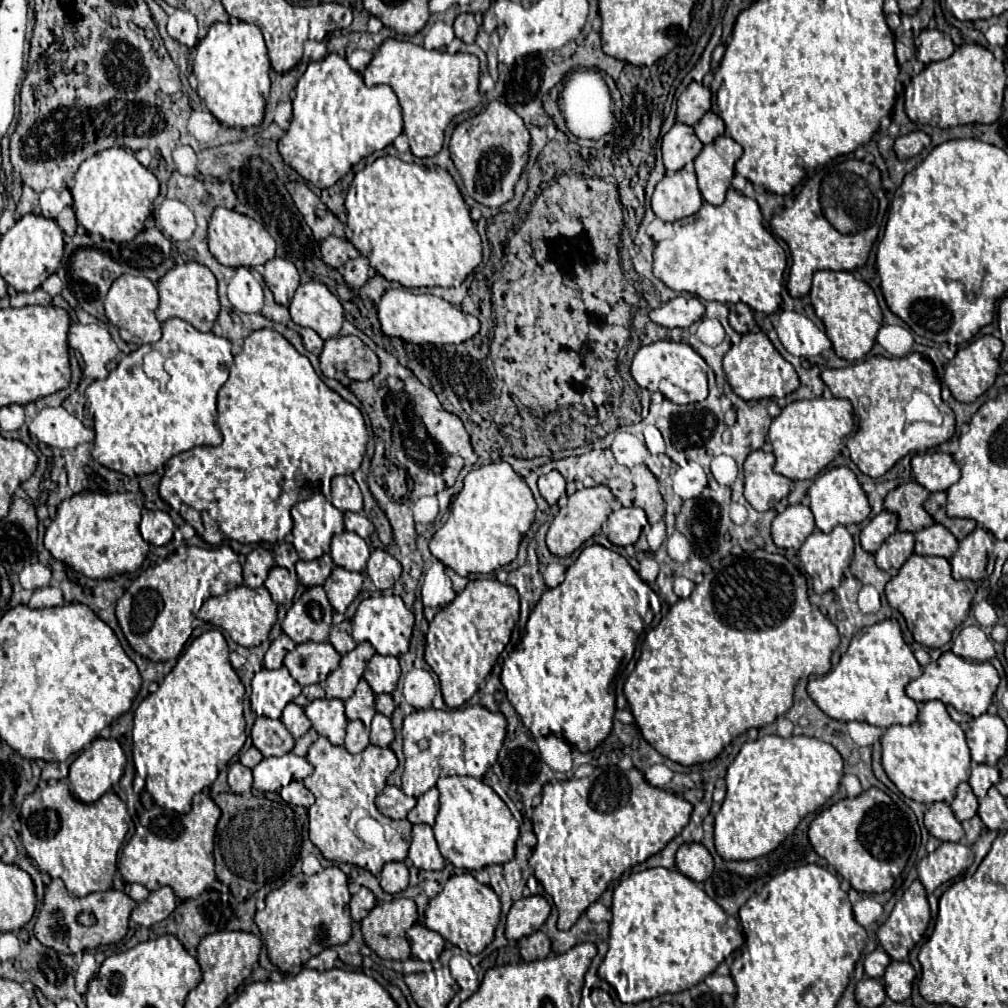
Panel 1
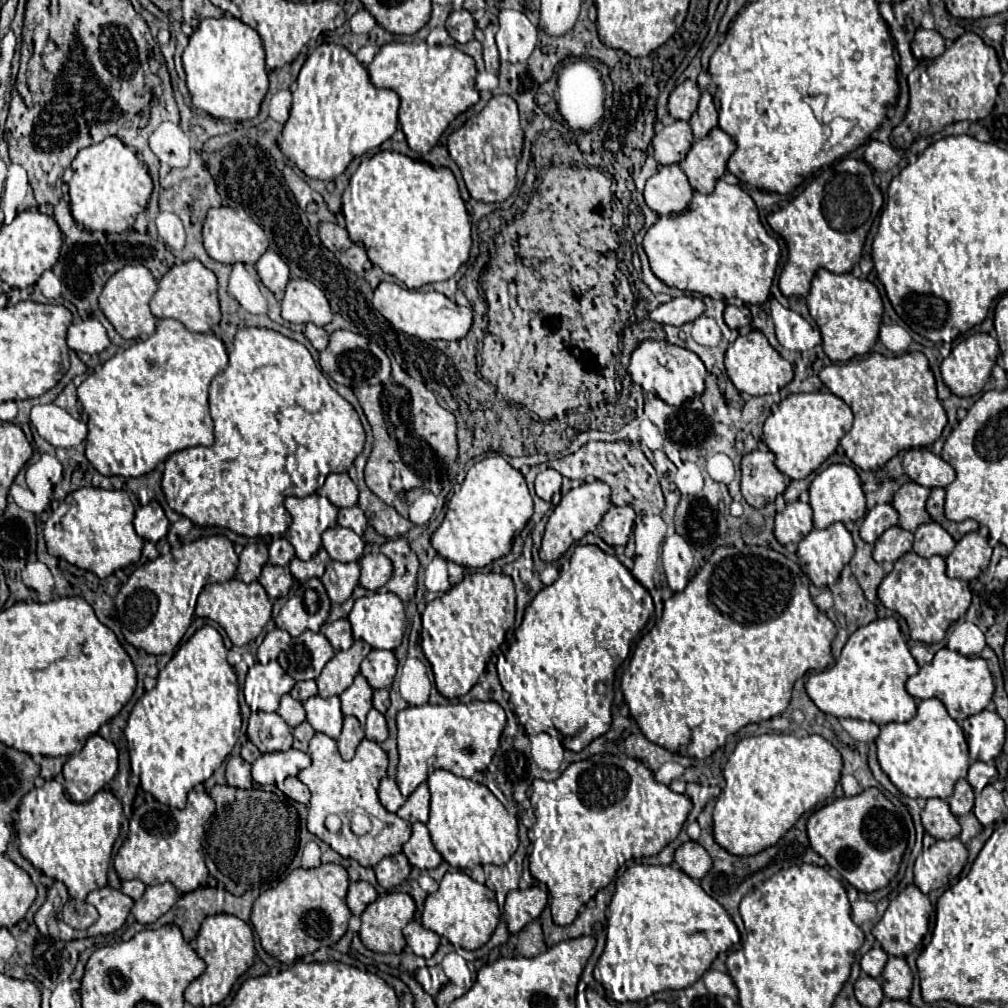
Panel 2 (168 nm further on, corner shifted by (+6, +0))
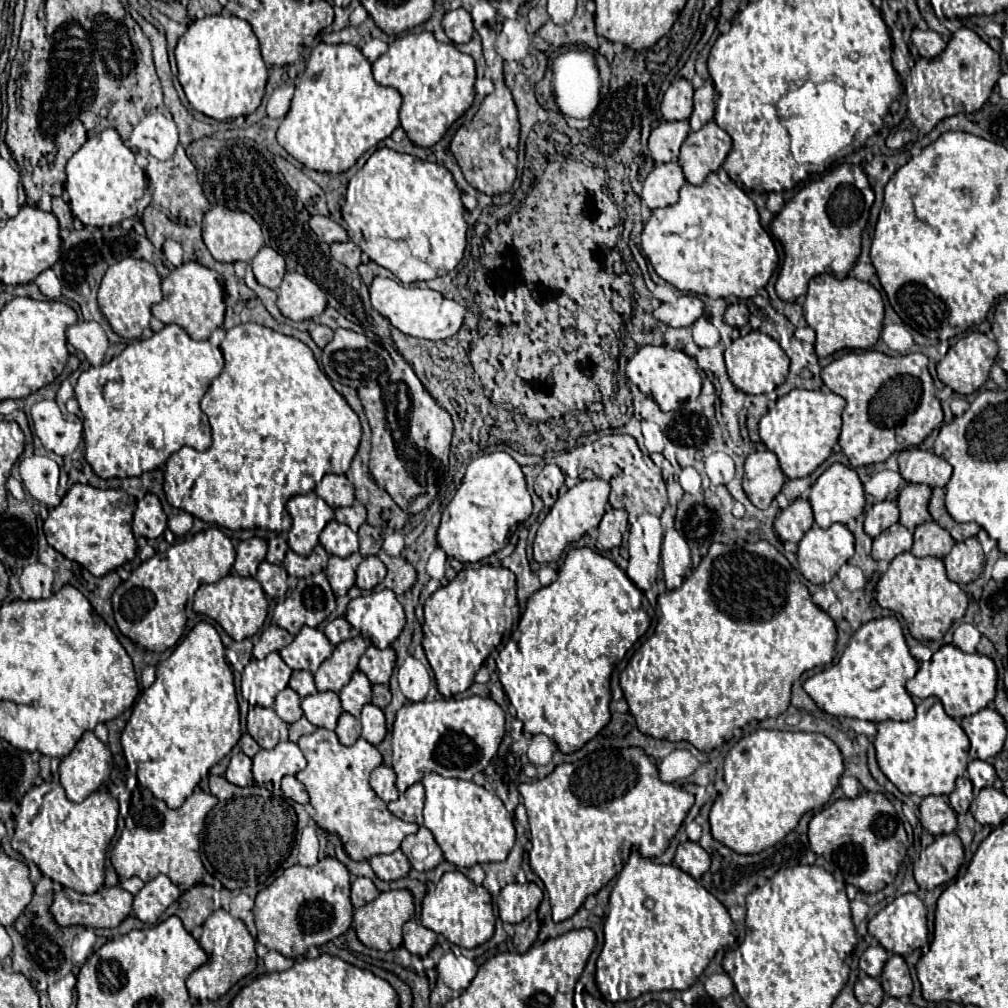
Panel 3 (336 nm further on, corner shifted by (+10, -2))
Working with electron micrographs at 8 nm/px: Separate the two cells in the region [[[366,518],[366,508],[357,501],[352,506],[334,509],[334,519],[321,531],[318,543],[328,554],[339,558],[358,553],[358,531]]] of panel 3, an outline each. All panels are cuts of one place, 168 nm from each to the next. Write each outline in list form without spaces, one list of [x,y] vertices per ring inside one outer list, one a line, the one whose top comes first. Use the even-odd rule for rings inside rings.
[[[357,501],[352,506],[334,509],[334,520],[341,524],[346,524],[356,533],[358,533],[359,527],[366,523],[366,518],[366,508]]]
[[[334,519],[328,522],[321,531],[318,543],[325,548],[328,554],[347,558],[360,550],[358,533],[353,532],[346,524],[336,522]]]

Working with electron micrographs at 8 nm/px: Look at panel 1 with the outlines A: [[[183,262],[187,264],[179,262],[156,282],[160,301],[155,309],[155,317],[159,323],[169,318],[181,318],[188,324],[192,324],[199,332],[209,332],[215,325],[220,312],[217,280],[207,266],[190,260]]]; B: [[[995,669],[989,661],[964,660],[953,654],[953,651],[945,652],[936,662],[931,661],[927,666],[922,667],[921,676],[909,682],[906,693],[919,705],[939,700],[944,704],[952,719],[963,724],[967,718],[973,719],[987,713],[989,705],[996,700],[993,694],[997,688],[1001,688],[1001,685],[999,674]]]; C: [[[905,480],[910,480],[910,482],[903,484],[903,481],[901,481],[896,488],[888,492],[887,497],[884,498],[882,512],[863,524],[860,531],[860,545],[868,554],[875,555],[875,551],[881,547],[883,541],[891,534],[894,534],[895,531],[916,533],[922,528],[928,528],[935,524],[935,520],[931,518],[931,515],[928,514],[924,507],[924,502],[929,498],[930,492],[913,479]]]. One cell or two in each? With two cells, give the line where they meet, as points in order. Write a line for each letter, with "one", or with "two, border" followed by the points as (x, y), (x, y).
A: one
B: one
C: two, border (883, 509), (887, 509), (894, 515), (897, 530)

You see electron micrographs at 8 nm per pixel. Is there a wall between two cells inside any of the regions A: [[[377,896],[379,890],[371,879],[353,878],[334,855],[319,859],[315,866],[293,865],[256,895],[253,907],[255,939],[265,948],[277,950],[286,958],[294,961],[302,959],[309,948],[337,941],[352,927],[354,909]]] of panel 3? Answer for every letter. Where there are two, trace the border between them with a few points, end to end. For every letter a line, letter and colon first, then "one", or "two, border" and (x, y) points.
A: two, border (353, 878), (350, 885), (349, 898), (350, 904), (354, 908)

